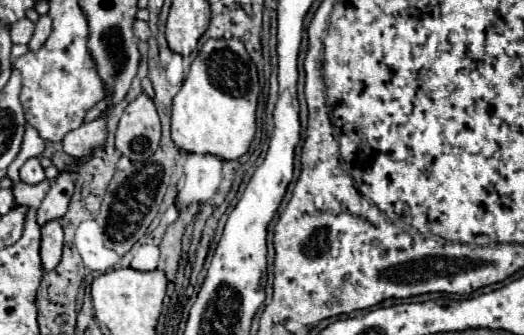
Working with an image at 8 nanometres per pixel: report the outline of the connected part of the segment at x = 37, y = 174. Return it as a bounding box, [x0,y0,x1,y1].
[21,157,45,185]

